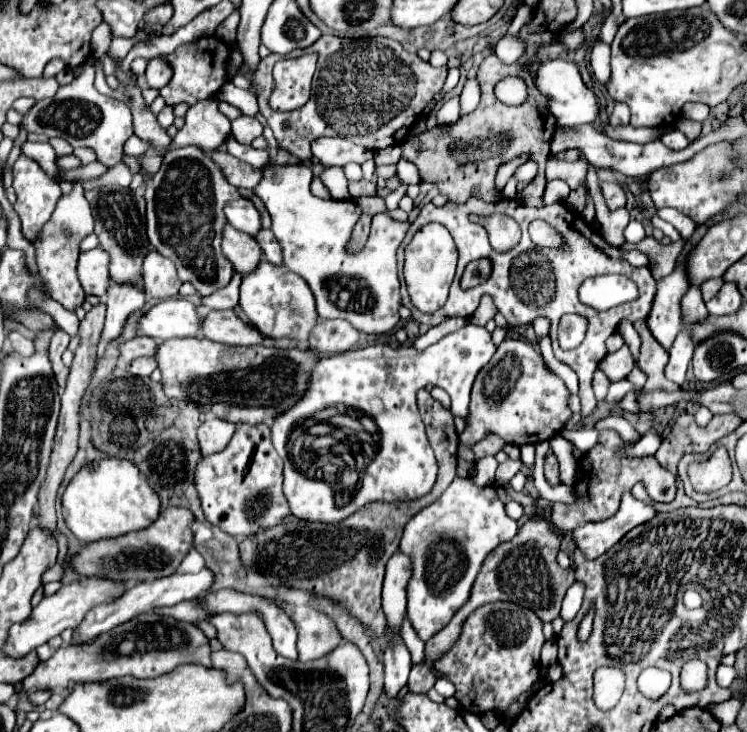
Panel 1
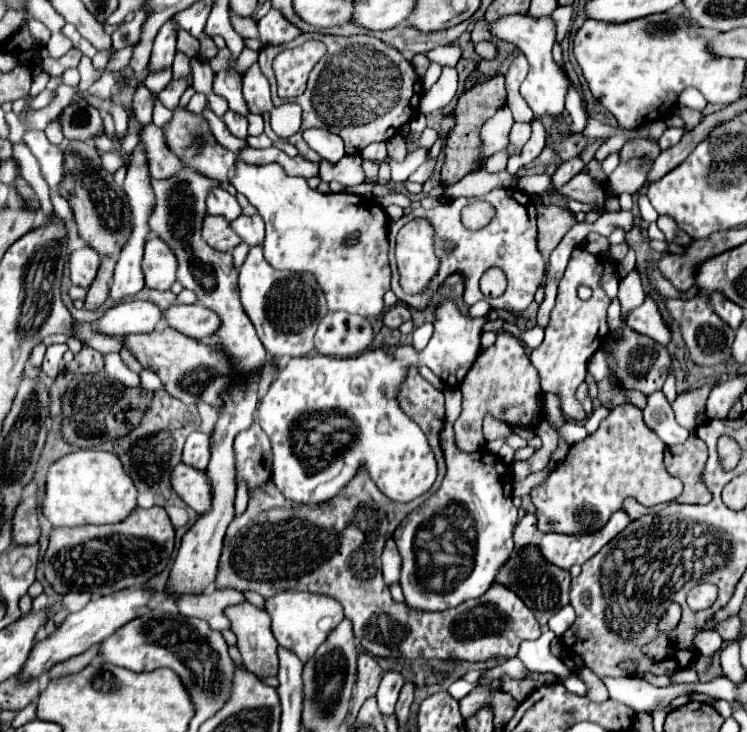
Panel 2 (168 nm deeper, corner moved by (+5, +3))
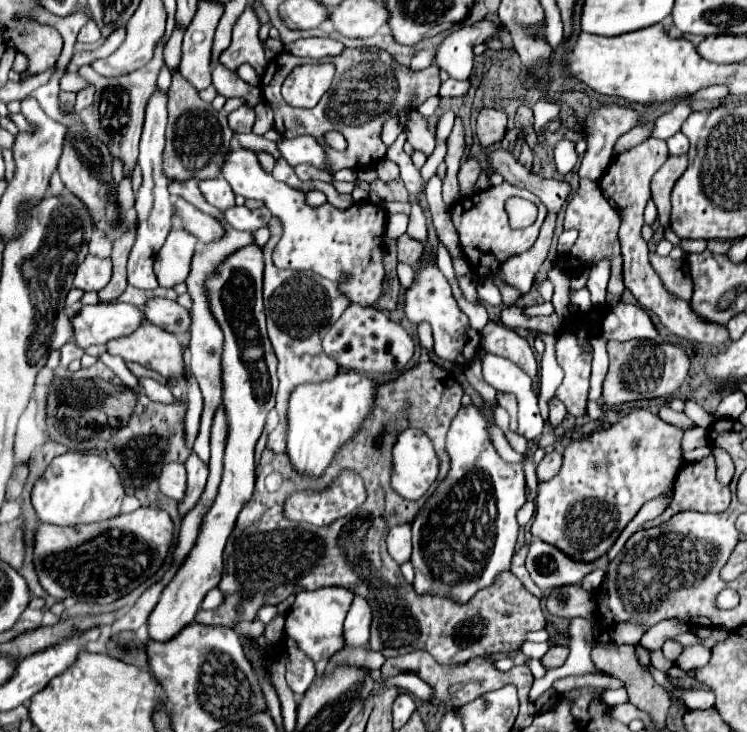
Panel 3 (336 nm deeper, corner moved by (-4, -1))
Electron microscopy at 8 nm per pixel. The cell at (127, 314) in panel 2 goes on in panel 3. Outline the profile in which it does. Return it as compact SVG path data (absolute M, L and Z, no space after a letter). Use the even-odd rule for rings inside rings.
M99 302L95 306L85 306L75 318L75 342L79 348L91 344L103 346L117 336L133 334L145 322L145 314L135 304L121 302Z

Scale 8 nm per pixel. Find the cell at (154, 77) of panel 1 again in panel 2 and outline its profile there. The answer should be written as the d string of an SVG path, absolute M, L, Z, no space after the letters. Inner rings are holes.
M168 20L156 40L154 40L154 48L152 48L152 58L150 58L150 70L156 72L160 68L168 68L174 62L174 54L176 54L176 36L178 36L178 24L174 20Z

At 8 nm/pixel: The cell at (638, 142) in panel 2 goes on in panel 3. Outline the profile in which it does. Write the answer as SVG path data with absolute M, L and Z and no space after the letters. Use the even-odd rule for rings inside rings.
M649 138L645 142L641 142L639 146L617 154L613 158L613 162L609 164L607 172L603 174L599 188L605 194L607 202L619 212L621 216L621 230L619 230L619 240L621 240L621 252L623 252L623 282L625 288L629 288L633 292L633 296L637 298L637 302L647 308L653 310L661 322L675 332L677 336L685 338L685 340L695 340L695 342L703 342L703 344L711 344L711 346L727 346L731 342L731 336L727 332L725 326L715 324L705 320L703 316L699 316L693 308L691 302L681 300L679 296L671 294L661 278L655 274L655 270L649 264L647 258L647 242L641 238L641 226L643 226L643 208L651 196L649 184L651 178L655 176L655 172L665 164L665 160L669 158L669 150L665 140L657 140L657 138Z

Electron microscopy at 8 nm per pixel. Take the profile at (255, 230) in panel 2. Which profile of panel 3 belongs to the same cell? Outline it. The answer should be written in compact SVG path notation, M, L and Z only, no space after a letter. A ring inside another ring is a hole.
M235 206L229 212L225 212L223 216L235 230L243 230L243 232L255 232L267 226L271 220L271 212L267 208L247 210L245 206Z

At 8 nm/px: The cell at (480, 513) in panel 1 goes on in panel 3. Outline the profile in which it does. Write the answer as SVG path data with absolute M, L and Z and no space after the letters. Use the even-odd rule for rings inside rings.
M473 406L461 408L453 418L447 432L445 450L451 458L451 470L447 478L437 486L433 496L429 496L421 512L417 512L411 524L413 530L411 564L415 570L413 588L417 594L441 596L465 604L479 590L489 588L501 572L509 570L519 534L519 522L515 514L525 504L525 474L521 466L507 464L501 460L501 456L495 452L491 444L489 432L485 430L483 416Z

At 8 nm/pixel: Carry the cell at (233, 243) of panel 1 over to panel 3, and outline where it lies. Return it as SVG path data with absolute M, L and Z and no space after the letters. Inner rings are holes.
M177 198L173 208L175 208L175 214L181 218L183 228L187 232L191 232L193 236L197 236L197 240L201 244L209 244L209 242L213 242L213 240L217 240L217 238L221 238L225 234L223 224L215 216L203 214L193 204Z

